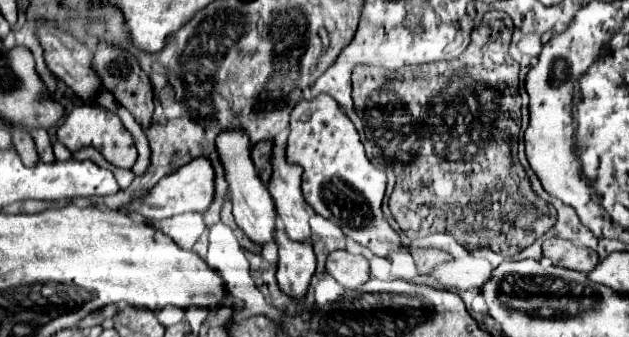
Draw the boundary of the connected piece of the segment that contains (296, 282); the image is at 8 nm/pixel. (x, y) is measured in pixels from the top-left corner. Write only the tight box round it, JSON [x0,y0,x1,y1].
[276,229,316,297]

